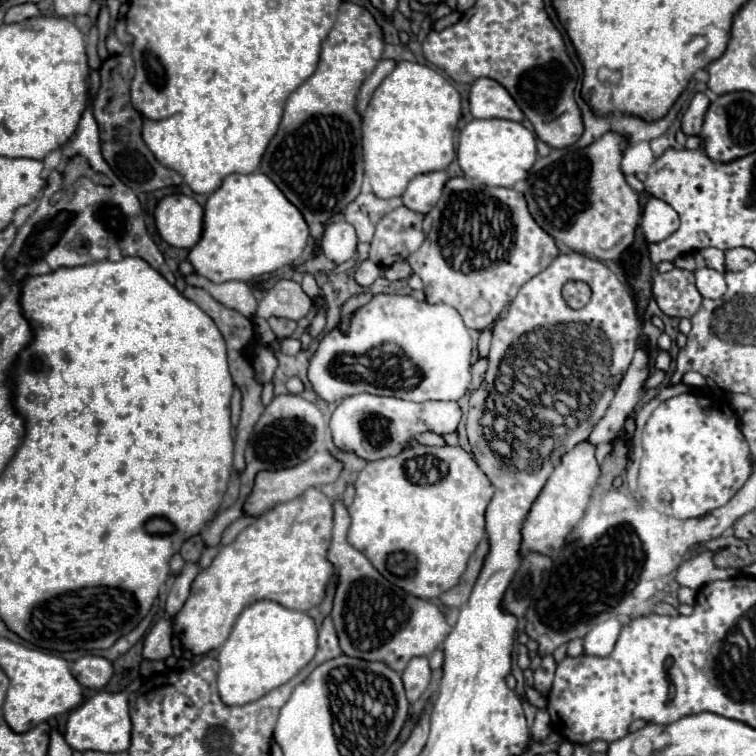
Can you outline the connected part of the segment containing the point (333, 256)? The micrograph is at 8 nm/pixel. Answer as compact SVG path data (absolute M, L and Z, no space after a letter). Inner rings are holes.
M339 220L327 226L323 238L323 254L329 260L333 260L335 264L347 262L355 254L355 248L357 248L357 234L349 222Z

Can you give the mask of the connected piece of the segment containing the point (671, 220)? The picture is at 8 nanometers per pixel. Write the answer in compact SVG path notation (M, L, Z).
M651 198L643 210L641 228L647 242L661 242L679 228L679 216L667 202Z

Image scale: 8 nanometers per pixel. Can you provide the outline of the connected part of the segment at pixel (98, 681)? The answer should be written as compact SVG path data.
M85 654L81 656L77 662L71 664L73 668L73 676L77 676L77 680L87 686L87 688L103 688L111 674L113 674L113 666L107 658L103 656L93 656L93 654Z

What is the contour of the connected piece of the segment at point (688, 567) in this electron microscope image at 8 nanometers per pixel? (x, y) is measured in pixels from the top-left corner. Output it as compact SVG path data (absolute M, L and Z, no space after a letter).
M705 550L705 552L685 560L677 570L679 586L687 586L691 590L697 590L707 582L727 580L727 578L733 578L733 576L739 574L737 570L721 570L721 568L717 568L713 564L713 556L715 554L711 550Z

